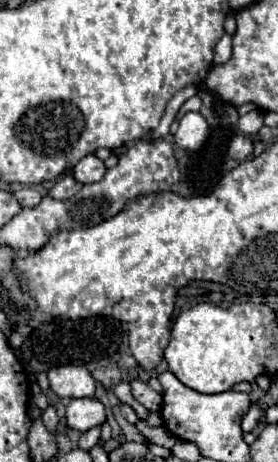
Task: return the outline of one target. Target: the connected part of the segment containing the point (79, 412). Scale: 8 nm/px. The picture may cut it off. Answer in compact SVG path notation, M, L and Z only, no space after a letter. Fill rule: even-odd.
M95 398L71 400L67 404L65 420L67 420L69 428L79 430L79 432L87 432L89 428L95 428L105 422L105 408Z

